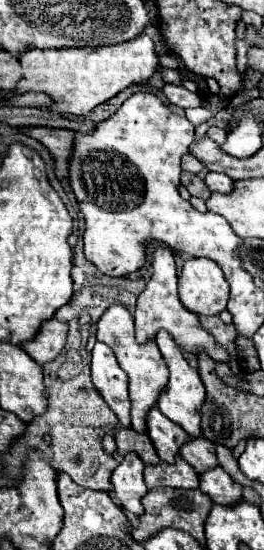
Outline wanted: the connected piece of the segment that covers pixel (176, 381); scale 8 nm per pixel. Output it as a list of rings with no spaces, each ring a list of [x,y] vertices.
[[[161,329],[157,333],[157,345],[159,345],[159,351],[169,367],[169,381],[167,385],[163,387],[161,395],[159,395],[159,401],[157,401],[157,407],[165,413],[165,417],[169,417],[171,421],[175,421],[177,425],[181,425],[191,437],[197,437],[201,435],[201,429],[199,429],[199,409],[203,405],[203,397],[205,397],[205,387],[199,379],[199,373],[197,369],[193,369],[189,365],[189,361],[185,359],[181,347],[175,343],[175,339],[169,335],[169,331]]]

